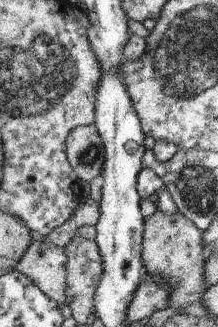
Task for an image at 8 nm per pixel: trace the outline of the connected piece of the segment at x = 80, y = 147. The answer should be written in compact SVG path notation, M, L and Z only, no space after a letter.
M94 124L74 128L66 140L66 155L71 168L84 183L102 174L106 151Z

